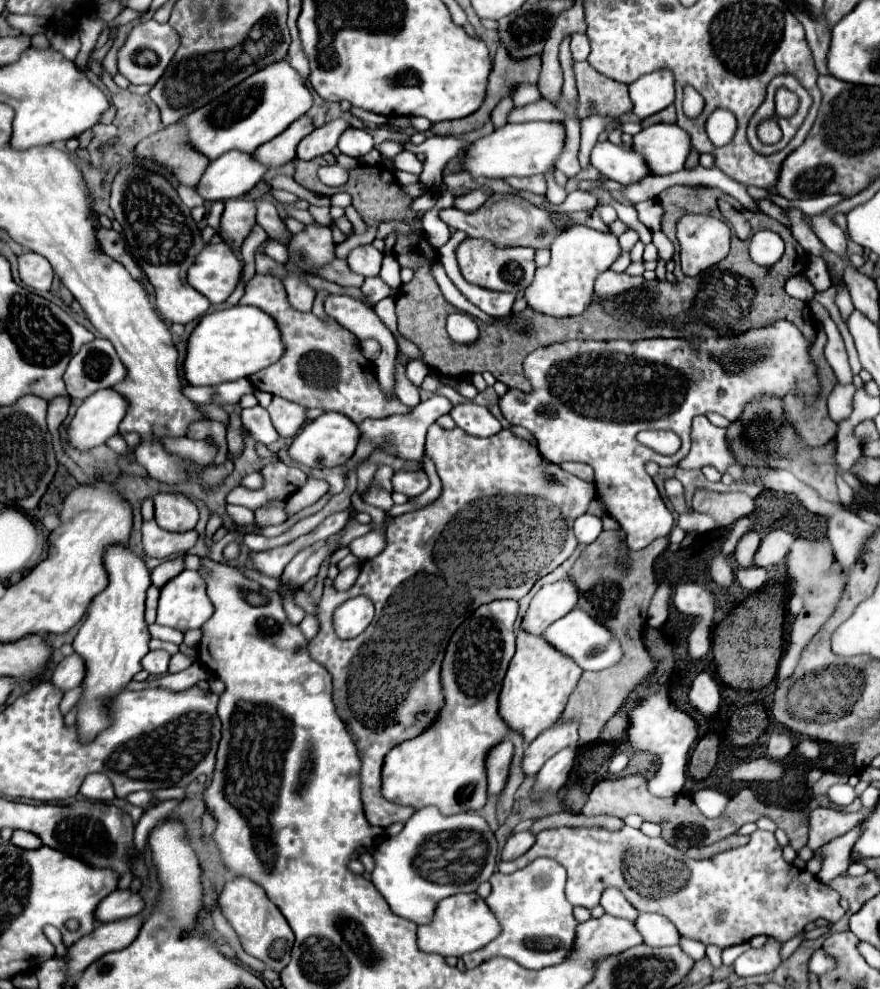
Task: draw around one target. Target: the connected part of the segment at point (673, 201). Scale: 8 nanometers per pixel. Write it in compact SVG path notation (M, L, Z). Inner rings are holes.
M674 185L664 189L658 195L660 205L664 207L662 217L662 231L668 235L668 239L676 241L676 221L686 213L700 213L700 215L712 215L722 219L722 213L718 211L718 201L724 199L724 193L720 189L704 187L704 185Z

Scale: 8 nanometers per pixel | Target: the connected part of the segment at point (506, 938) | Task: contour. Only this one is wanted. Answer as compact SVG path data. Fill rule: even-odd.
M540 857L512 875L502 875L496 871L490 877L490 885L492 893L486 897L486 905L496 915L502 931L486 947L462 955L464 965L472 969L496 955L514 959L526 969L542 969L546 965L564 961L570 953L570 943L578 925L572 915L572 905L564 897L566 869L562 869L562 865L558 865L554 859Z

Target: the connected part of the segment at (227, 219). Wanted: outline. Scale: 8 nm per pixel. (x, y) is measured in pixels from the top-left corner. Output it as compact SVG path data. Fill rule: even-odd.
M228 199L218 235L236 253L256 225L256 207L250 199Z

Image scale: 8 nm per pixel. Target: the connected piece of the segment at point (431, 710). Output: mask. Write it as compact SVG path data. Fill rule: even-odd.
M432 423L426 435L426 455L436 465L436 471L442 479L440 497L418 511L386 517L388 547L374 559L362 563L360 577L348 591L340 591L340 595L326 595L324 587L324 593L316 605L320 631L308 641L310 657L326 667L332 675L336 713L344 721L362 761L360 797L364 813L368 823L376 827L388 827L396 821L406 823L414 813L412 807L398 807L380 795L380 767L392 747L418 737L438 719L444 701L440 671L448 639L456 627L482 603L490 603L494 599L518 601L540 577L548 575L562 561L566 561L576 547L572 523L576 517L588 511L590 501L596 495L594 483L582 481L558 465L546 461L536 445L514 437L508 429L502 429L488 439L480 439L458 427L442 429L438 423ZM422 575L428 579L414 581ZM360 593L374 601L374 621L362 635L342 641L334 633L332 611L336 605Z

